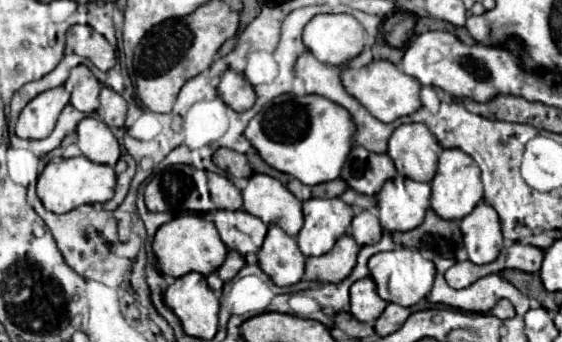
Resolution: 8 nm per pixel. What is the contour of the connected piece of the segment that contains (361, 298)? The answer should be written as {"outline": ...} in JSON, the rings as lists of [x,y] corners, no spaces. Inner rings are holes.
{"outline":[[[371,277],[359,279],[351,285],[351,315],[357,317],[359,321],[373,323],[383,313],[385,307],[387,301],[379,297]]]}

